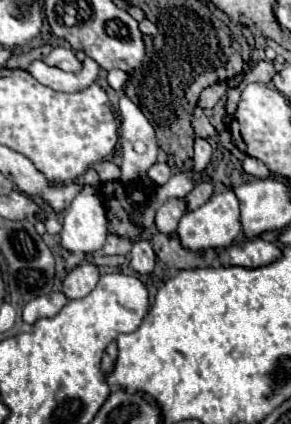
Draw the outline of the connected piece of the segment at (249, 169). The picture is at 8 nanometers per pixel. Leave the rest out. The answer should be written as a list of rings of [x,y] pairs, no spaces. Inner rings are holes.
[[[246,157],[246,159],[242,161],[242,169],[244,169],[248,175],[254,175],[254,177],[258,177],[258,179],[272,177],[272,173],[264,167],[264,163],[258,161],[258,159],[254,159],[254,157]]]

